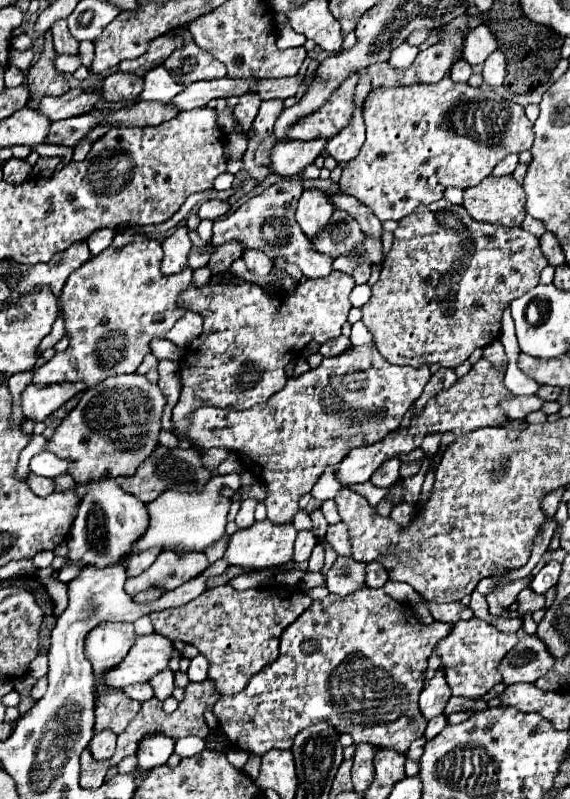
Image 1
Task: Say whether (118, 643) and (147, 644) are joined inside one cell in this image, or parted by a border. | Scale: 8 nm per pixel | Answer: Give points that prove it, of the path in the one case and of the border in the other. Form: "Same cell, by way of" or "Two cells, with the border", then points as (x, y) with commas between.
Two cells, with the border (109, 688), (109, 685), (106, 685), (105, 682), (106, 675), (110, 672), (110, 669), (114, 669), (124, 660), (124, 657), (134, 646), (137, 636)

